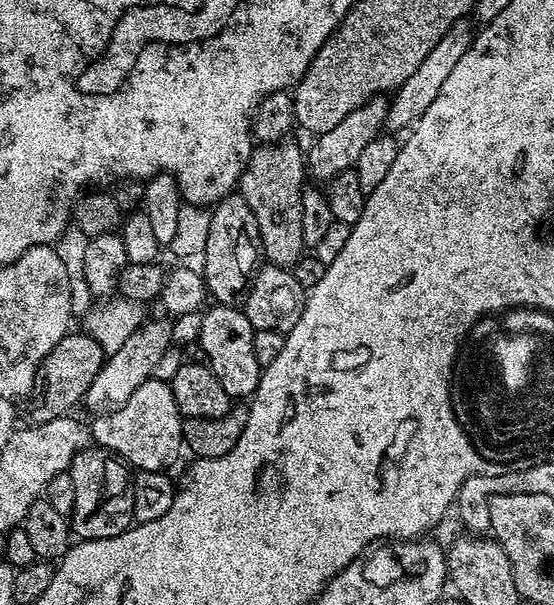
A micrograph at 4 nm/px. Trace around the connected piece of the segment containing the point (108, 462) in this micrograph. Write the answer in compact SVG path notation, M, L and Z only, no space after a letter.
M90 444L73 457L67 473L71 476L71 484L75 484L71 530L78 539L119 536L134 525L133 492L127 488L131 482L131 470L118 455L111 454L96 444Z

